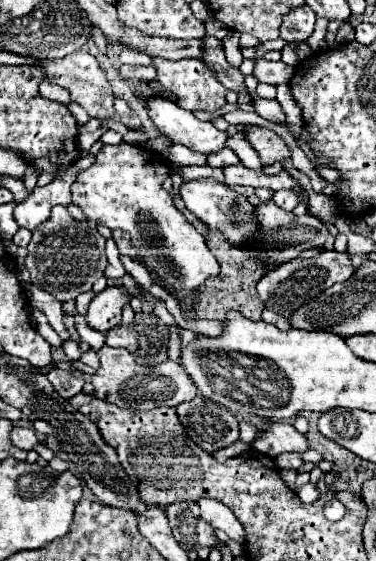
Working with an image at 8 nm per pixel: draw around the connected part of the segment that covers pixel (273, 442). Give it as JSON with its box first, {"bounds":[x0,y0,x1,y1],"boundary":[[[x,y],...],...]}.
{"bounds":[252,422,308,456],"boundary":[[[264,422],[264,430],[260,432],[260,438],[252,442],[252,448],[268,456],[278,456],[282,452],[304,452],[308,446],[304,434],[300,434],[294,426]]]}

